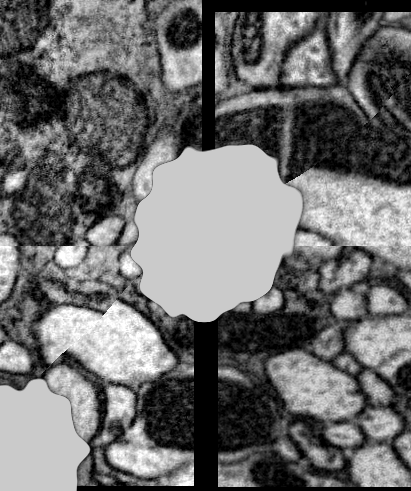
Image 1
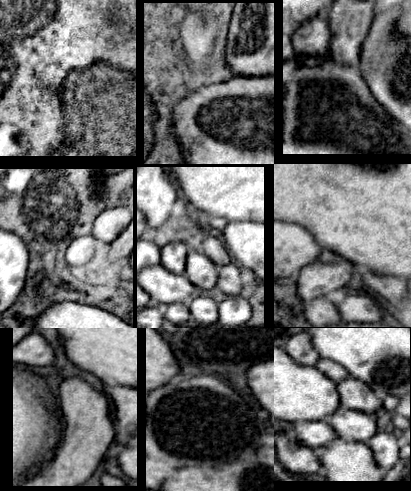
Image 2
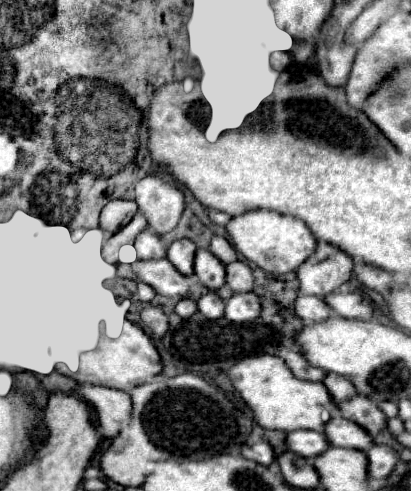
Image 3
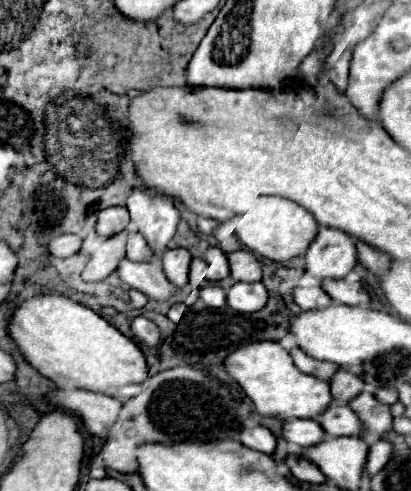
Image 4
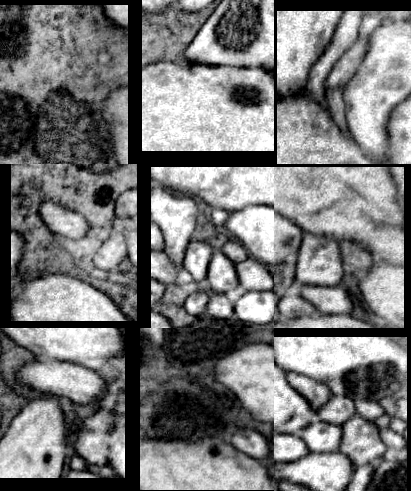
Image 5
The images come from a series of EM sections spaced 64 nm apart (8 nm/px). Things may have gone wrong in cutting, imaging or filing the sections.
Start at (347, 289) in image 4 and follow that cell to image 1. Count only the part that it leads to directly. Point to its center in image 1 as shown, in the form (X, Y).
(381, 300)

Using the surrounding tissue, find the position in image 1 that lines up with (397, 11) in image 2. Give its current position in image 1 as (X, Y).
(390, 40)

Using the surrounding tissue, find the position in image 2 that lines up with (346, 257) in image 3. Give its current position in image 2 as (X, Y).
(346, 256)

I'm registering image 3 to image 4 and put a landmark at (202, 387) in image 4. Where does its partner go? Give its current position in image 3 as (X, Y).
(197, 396)

